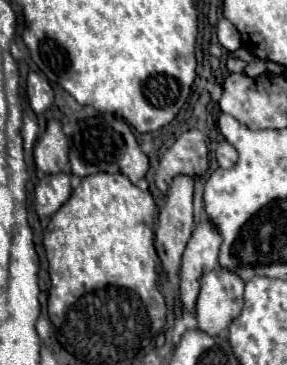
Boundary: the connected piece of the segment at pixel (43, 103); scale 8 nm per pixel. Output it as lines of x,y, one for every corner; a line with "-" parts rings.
31,72
27,77
27,96
29,96
31,108
37,114
45,112
53,102
53,90
48,80
36,72

